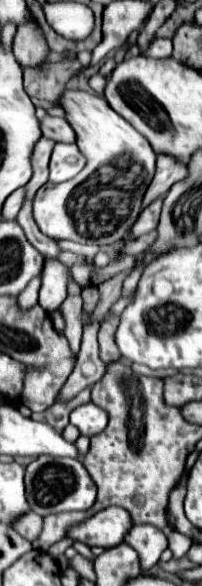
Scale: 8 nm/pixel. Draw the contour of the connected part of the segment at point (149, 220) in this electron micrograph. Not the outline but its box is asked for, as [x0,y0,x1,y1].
[133,198,161,236]

